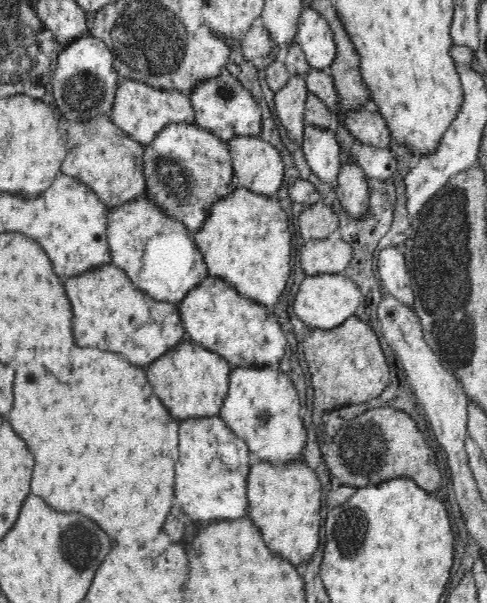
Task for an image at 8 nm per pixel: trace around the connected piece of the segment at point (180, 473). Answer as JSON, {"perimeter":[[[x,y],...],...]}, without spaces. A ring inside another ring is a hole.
{"perimeter":[[[218,415],[211,417],[203,417],[203,419],[190,419],[178,421],[178,460],[175,465],[175,499],[179,503],[179,507],[195,521],[215,521],[215,520],[239,520],[247,516],[247,474],[250,472],[250,464],[254,462],[247,444],[244,439],[237,437],[225,421]]]}

